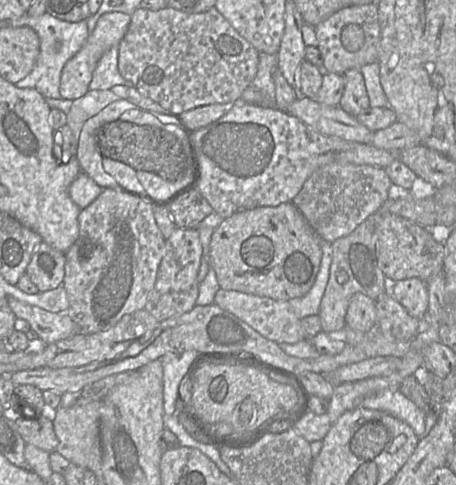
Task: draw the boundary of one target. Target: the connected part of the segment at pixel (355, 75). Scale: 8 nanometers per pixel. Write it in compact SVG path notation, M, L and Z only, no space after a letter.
M357 68L347 70L344 77L345 87L339 107L351 116L356 117L369 108L369 97L364 77Z

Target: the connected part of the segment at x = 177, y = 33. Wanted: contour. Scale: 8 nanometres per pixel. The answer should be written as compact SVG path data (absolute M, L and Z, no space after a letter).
M215 6L202 13L187 13L169 7L156 11L138 7L130 16L131 19L127 32L118 45L119 73L125 80L130 81L132 86L137 89L142 96L151 99L165 110L170 111L171 114L179 115L182 112L210 104L233 105L240 101L242 92L250 86L257 74L259 52L233 28Z

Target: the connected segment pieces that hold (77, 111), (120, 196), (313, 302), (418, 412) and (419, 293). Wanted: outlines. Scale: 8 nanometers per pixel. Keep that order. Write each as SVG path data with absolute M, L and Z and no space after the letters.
M109 89L109 90L89 90L84 96L73 101L69 112L66 114L66 125L68 125L73 131L74 136L77 140L77 147L80 132L84 123L91 117L98 114L107 105L118 99L120 98Z
M107 188L90 205L81 209L78 216L79 235L65 253L63 278L69 301L66 312L77 326L77 334L104 332L115 326L124 315L145 308L165 250L165 239L156 224L154 208L144 197L131 191Z
M320 238L322 258L315 282L304 296L289 300L293 312L299 319L319 313L321 300L329 280L330 266L333 257L332 243L333 242L330 243Z
M382 390L364 398L361 406L385 411L406 422L417 436L425 431L426 413L398 390Z
M413 277L391 282L391 295L412 317L422 319L428 309L427 282Z

